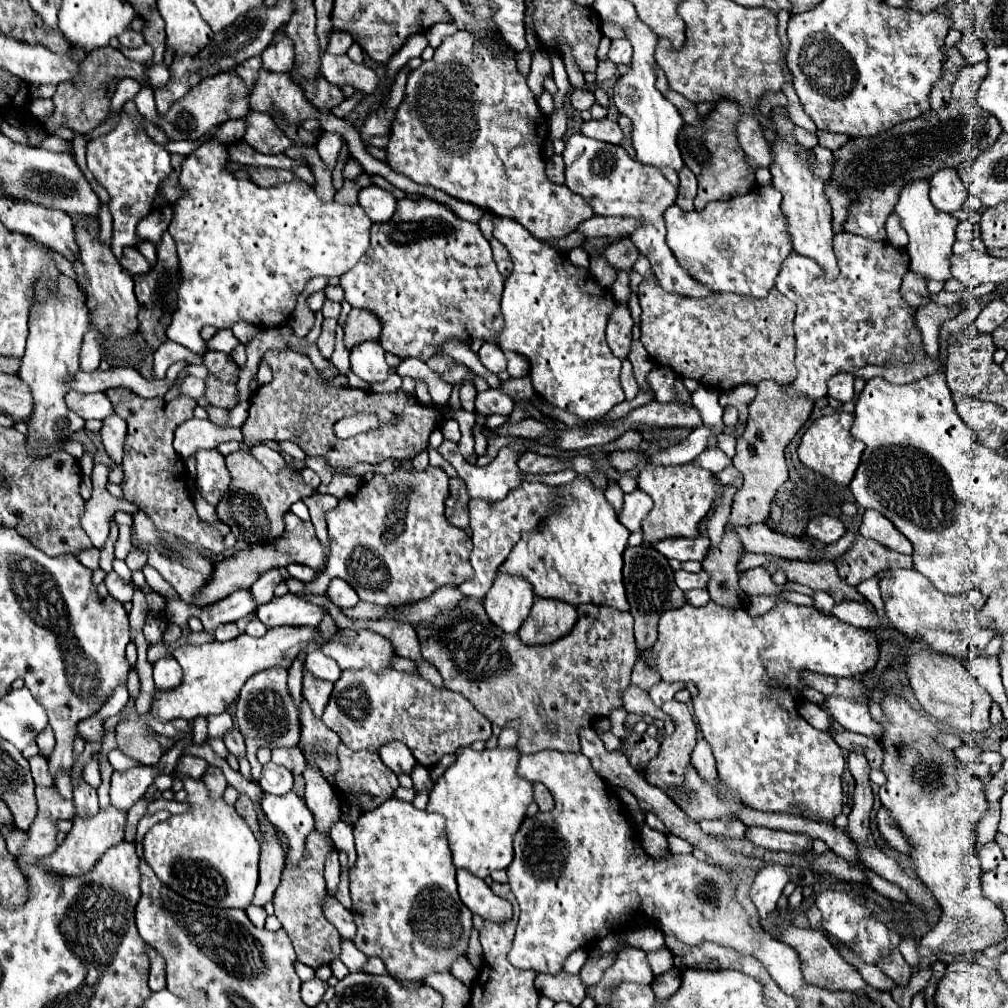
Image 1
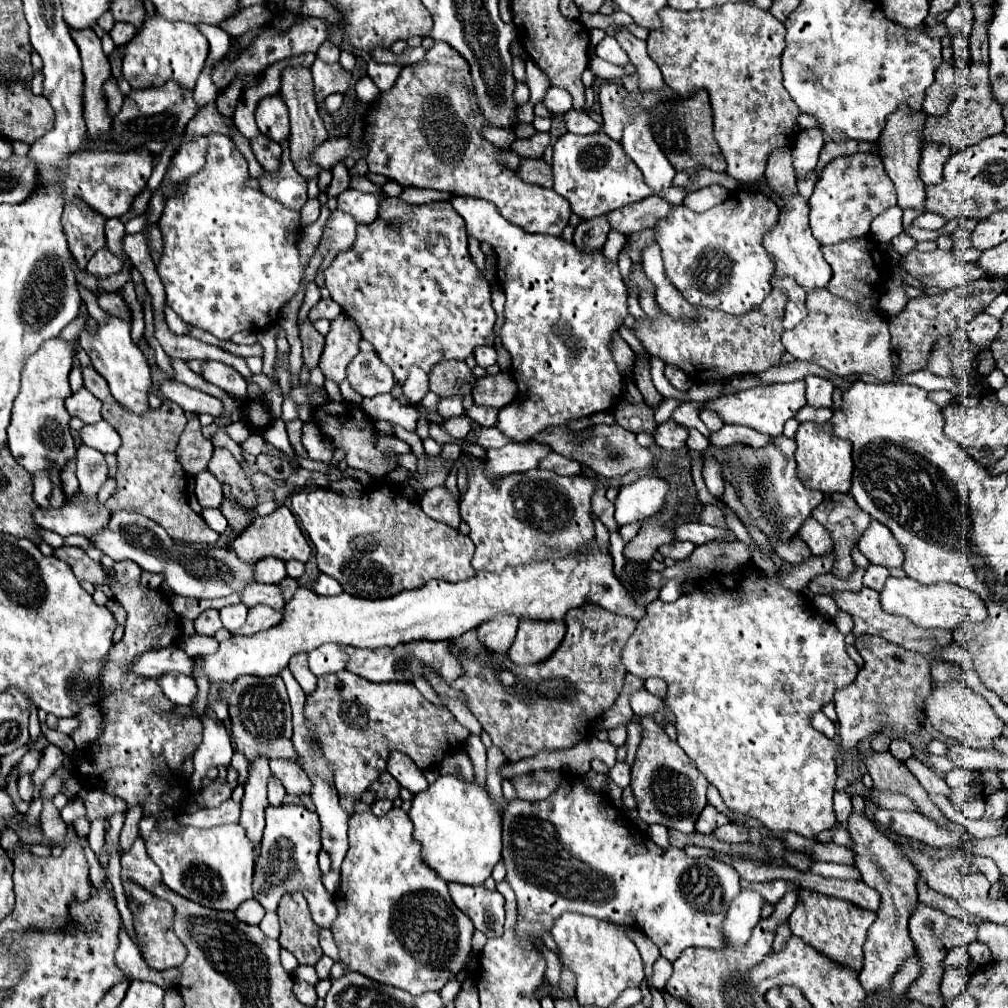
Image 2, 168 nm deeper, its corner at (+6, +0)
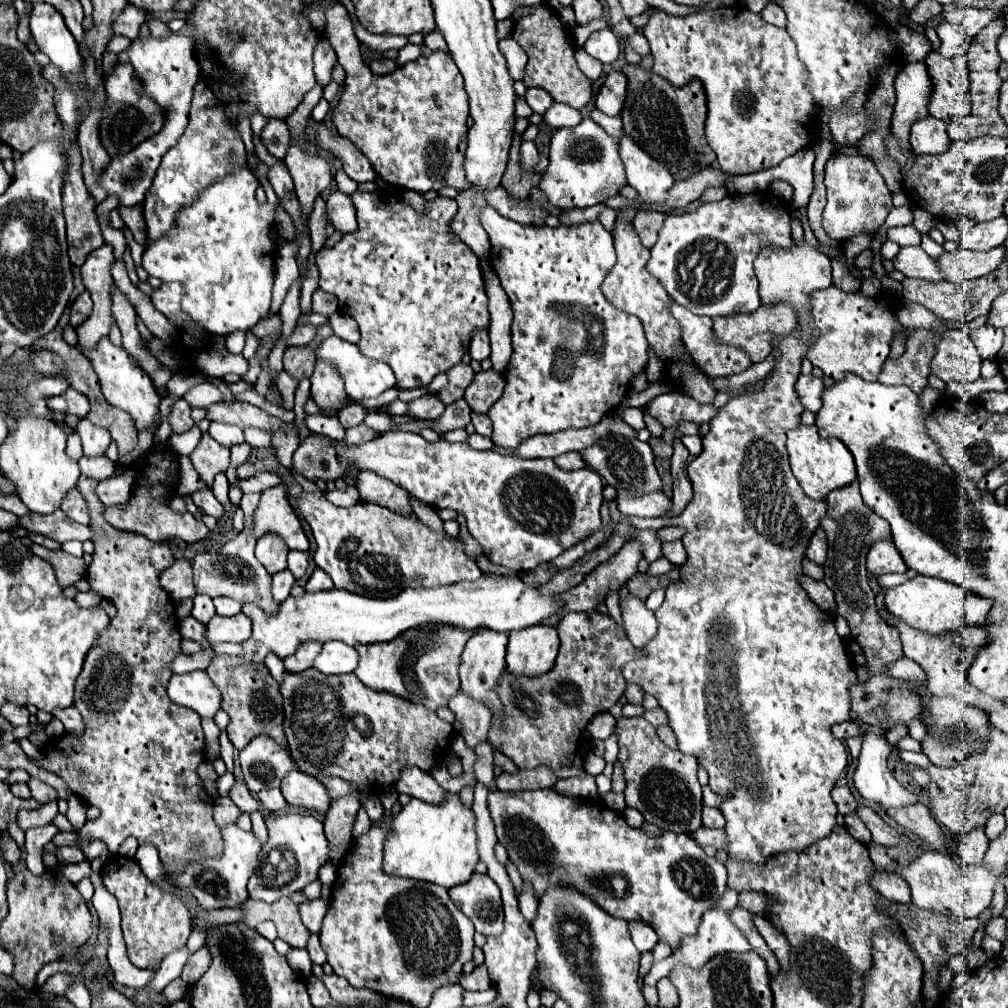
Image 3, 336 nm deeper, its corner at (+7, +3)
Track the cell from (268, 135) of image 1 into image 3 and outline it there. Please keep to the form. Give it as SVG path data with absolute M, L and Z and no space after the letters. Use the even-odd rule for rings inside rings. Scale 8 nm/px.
M278 164L278 166L272 166L270 172L268 172L268 180L276 192L276 196L280 200L284 198L290 198L292 196L292 190L294 190L294 182L292 182L292 176L290 172L286 170L284 164Z

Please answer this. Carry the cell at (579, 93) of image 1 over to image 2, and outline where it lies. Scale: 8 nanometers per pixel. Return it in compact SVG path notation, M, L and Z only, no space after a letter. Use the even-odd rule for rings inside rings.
M551 87L543 97L543 103L551 113L567 113L573 109L573 99L565 89L559 87Z

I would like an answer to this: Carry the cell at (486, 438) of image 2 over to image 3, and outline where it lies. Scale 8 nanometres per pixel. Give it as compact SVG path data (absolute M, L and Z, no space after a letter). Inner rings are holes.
M480 434L468 436L468 444L470 444L474 450L490 450L490 448L494 448L492 440L490 440L490 438L484 438L484 436L480 436Z

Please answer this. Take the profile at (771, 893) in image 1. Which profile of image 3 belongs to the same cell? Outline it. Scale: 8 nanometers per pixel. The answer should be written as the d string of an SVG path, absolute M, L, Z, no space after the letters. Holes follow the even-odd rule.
M708 910L704 916L702 916L702 922L698 926L698 932L694 936L686 936L682 938L680 946L672 950L672 954L660 962L654 962L650 972L644 976L645 985L656 985L660 978L668 976L676 966L690 966L694 970L702 968L706 962L710 962L714 956L718 954L728 954L728 952L748 952L750 950L750 944L746 940L746 936L730 922L728 918L728 912L720 912L720 910Z

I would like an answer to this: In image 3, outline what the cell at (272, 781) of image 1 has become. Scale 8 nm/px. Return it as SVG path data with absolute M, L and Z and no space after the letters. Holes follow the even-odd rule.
M266 788L258 794L258 800L268 812L282 812L286 808L286 800L278 788Z

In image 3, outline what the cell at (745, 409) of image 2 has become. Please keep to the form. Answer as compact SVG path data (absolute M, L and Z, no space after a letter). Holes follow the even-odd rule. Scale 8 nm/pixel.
M660 394L654 400L646 404L646 410L650 416L654 416L664 428L680 426L682 422L696 422L704 424L710 422L710 418L718 412L714 404L702 406L692 398L676 396L676 394Z

